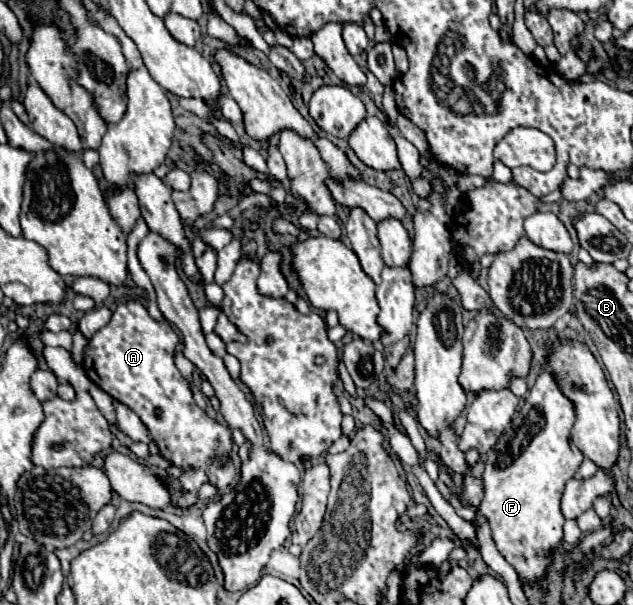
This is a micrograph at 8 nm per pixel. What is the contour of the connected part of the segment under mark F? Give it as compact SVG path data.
M542 372L520 412L512 418L510 430L484 456L484 500L476 506L476 516L482 516L490 524L498 552L518 572L524 586L540 588L540 580L552 564L552 552L564 538L560 498L566 480L574 476L584 458L570 442L574 420L572 402L560 394L552 374Z

